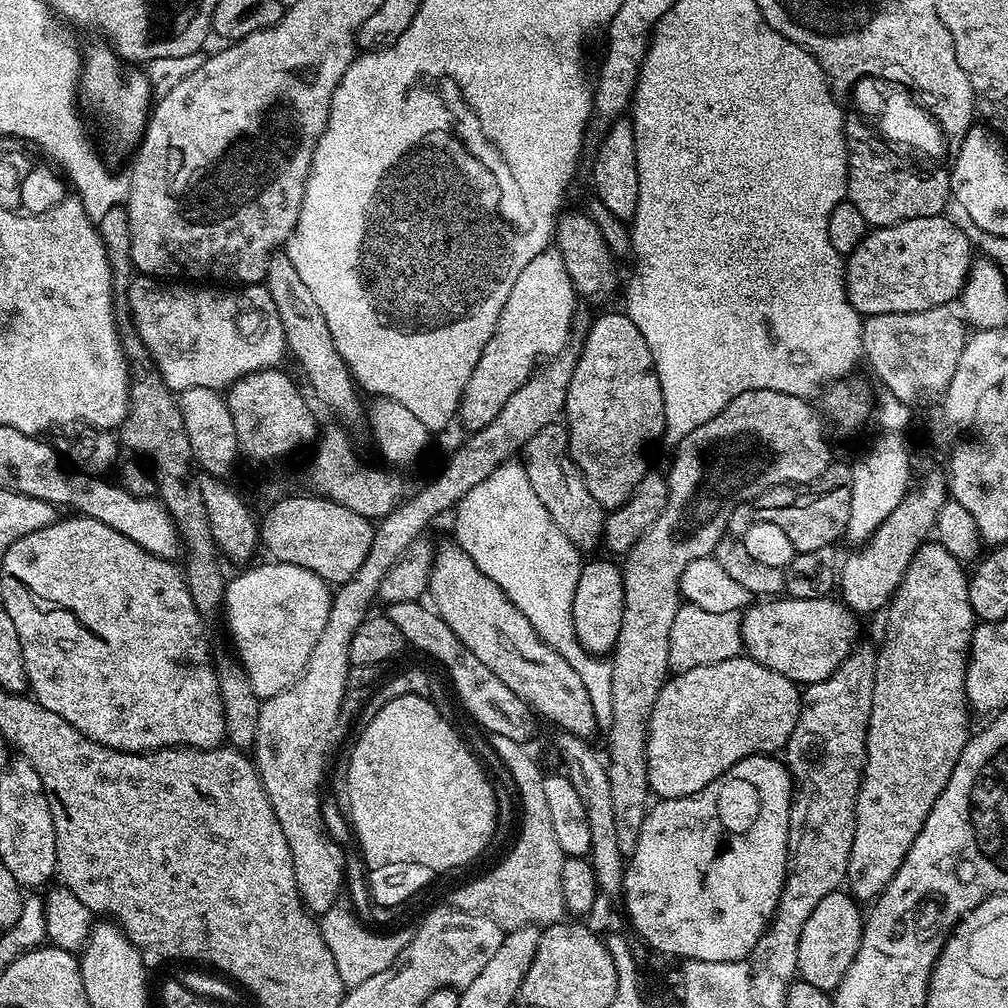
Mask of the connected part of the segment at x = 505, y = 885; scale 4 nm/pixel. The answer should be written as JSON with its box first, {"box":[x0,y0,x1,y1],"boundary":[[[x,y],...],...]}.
{"box":[451,735,566,930],"boundary":[[[495,735],[490,741],[497,758],[512,775],[512,784],[520,795],[520,833],[508,857],[497,868],[453,890],[451,907],[459,912],[489,916],[501,930],[559,924],[566,916],[562,898],[562,866],[566,857],[562,846],[558,846],[558,837],[554,835],[554,825],[546,803],[545,773],[540,772],[539,762],[527,752],[525,745]]]}

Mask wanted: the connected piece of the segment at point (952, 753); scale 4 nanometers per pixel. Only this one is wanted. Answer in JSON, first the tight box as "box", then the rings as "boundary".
{"box":[846,542,978,902],"boundary":[[[925,542],[912,556],[902,582],[886,605],[888,625],[884,628],[884,641],[880,648],[878,644],[876,652],[874,698],[870,706],[864,773],[856,799],[854,846],[850,846],[846,881],[847,891],[860,902],[875,901],[904,864],[906,854],[914,846],[914,838],[923,830],[930,810],[936,806],[938,794],[942,794],[946,782],[950,782],[954,766],[970,739],[966,672],[972,630],[978,621],[970,606],[970,576],[964,568],[962,561],[946,550],[946,546]]]}

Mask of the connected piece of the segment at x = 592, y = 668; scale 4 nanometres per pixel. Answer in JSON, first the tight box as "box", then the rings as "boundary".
{"box":[454,458,612,722],"boundary":[[[513,458],[498,466],[486,482],[478,482],[466,498],[462,498],[454,509],[456,516],[455,543],[459,544],[466,554],[490,578],[503,592],[514,602],[514,606],[534,626],[534,630],[547,644],[574,670],[578,670],[578,678],[582,678],[582,686],[586,686],[586,694],[590,696],[590,702],[594,706],[594,714],[597,721],[607,722],[612,719],[612,695],[610,694],[610,678],[612,677],[612,665],[607,659],[588,653],[578,642],[574,634],[574,618],[572,607],[574,606],[574,586],[578,586],[578,574],[582,567],[582,553],[558,530],[554,518],[550,518],[550,510],[542,506],[538,494],[534,494],[534,486],[530,486],[530,478],[526,478],[526,470],[519,459]]]}

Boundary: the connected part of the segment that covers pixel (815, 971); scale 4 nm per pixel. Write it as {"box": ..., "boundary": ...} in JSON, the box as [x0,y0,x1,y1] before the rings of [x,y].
{"box":[796,890,865,994],"boundary":[[[837,890],[826,894],[818,906],[810,913],[810,918],[806,918],[806,924],[802,926],[802,936],[798,938],[798,966],[796,971],[799,979],[810,982],[810,986],[816,986],[818,990],[829,994],[835,993],[836,987],[842,982],[842,978],[850,970],[850,962],[856,960],[858,946],[864,939],[865,917],[860,916],[861,905],[847,891]]]}

